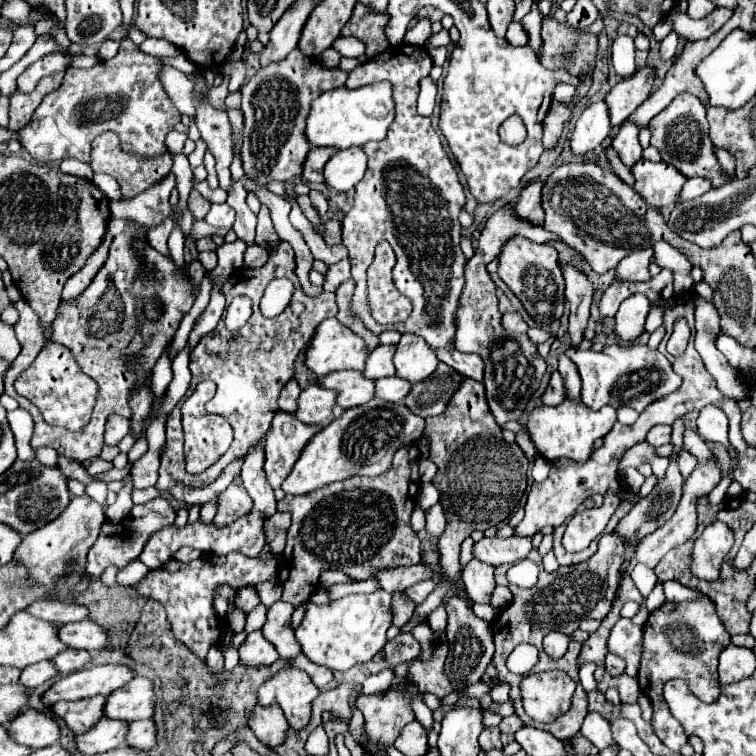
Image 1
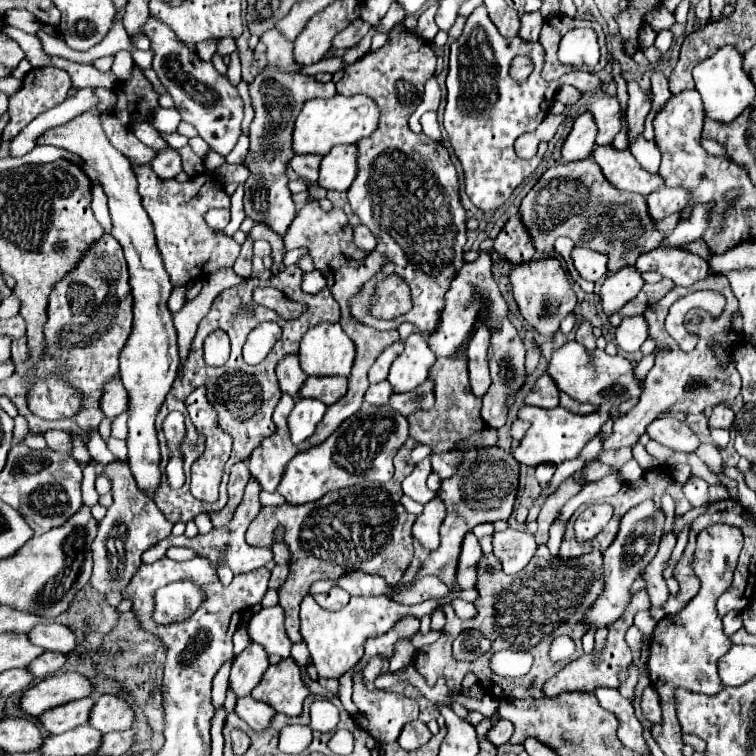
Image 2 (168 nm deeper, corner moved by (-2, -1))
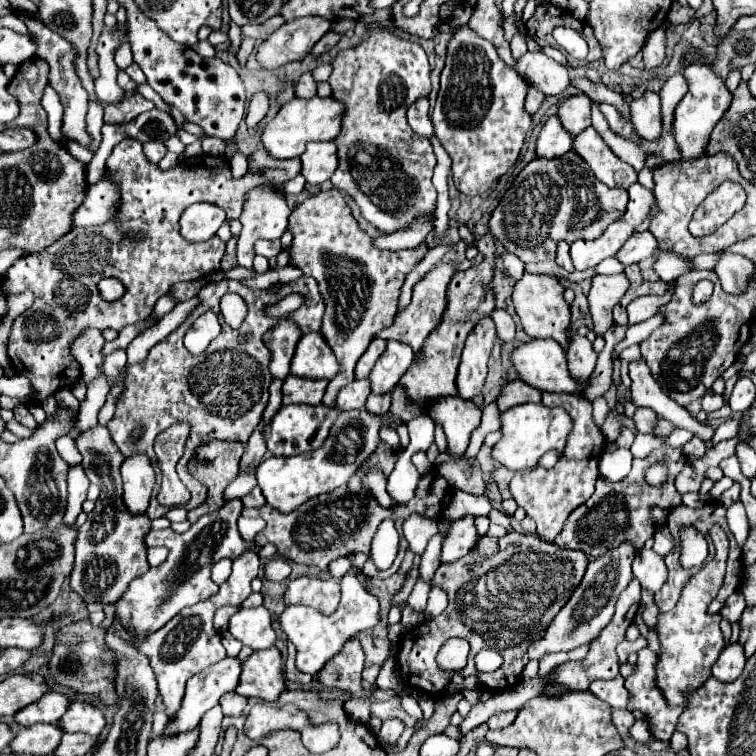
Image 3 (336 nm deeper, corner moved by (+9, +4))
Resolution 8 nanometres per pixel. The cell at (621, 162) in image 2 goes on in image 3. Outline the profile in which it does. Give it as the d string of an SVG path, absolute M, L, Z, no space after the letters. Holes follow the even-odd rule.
M593 127L573 137L573 151L585 159L585 163L595 171L595 177L607 187L629 189L629 185L637 181L637 171L609 149Z

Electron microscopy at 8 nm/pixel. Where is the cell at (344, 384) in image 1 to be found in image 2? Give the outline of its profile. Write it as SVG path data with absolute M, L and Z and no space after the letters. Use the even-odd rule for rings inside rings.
M310 376L302 390L300 396L302 398L318 398L322 400L326 406L336 404L344 394L348 392L348 378L340 378L340 376Z

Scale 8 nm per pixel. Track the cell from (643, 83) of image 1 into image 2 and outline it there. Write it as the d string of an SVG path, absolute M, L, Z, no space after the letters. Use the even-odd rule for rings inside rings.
M602 96L590 108L598 124L598 146L610 146L614 136L622 130L622 108L616 96Z

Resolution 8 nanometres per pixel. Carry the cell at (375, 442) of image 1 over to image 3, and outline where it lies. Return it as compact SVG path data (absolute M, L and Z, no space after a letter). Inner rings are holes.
M365 409L339 411L337 423L333 425L331 435L327 437L321 449L313 453L301 453L295 457L267 457L265 461L259 463L257 485L261 487L263 497L273 509L281 513L291 513L311 497L317 497L321 493L331 493L333 489L341 487L379 445L379 427L385 421L389 421L393 427L401 425L401 421L395 419L393 415L387 415L385 419L385 417L371 415Z

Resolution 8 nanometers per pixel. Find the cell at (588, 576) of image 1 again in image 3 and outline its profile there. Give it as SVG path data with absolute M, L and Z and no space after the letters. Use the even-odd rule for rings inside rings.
M513 531L499 539L499 555L491 559L469 553L449 565L439 565L435 571L435 587L447 591L449 605L439 617L423 621L401 637L397 663L403 683L411 689L421 689L425 695L441 697L451 673L439 675L435 655L447 639L461 637L471 643L471 663L473 657L487 647L497 649L503 657L503 665L497 671L479 675L481 685L491 691L503 691L517 685L521 681L521 671L529 661L527 647L541 639L549 621L559 613L565 601L569 601L583 579L587 563L589 561L581 551L561 549L535 535ZM465 593L469 593L469 605Z

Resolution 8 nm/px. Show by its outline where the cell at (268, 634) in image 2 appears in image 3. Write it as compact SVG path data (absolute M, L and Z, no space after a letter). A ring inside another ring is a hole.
M261 605L255 609L239 609L229 619L229 633L239 639L243 645L251 647L253 651L267 649L275 643L275 631L271 627L271 615Z

